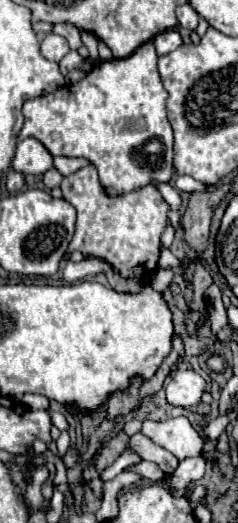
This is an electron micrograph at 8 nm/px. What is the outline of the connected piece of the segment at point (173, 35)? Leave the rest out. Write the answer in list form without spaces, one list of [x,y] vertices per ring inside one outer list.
[[[168,30],[168,32],[162,32],[162,34],[156,34],[152,38],[152,44],[156,48],[156,54],[158,56],[164,56],[172,50],[176,50],[180,44],[182,44],[182,38],[178,34],[178,30]]]

